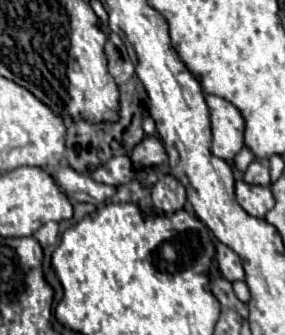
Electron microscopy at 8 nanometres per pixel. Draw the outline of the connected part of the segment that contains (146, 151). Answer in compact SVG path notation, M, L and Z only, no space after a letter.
M145 137L131 153L131 163L135 169L151 169L155 165L165 163L167 155L165 155L165 147L161 145L159 139L155 137Z

